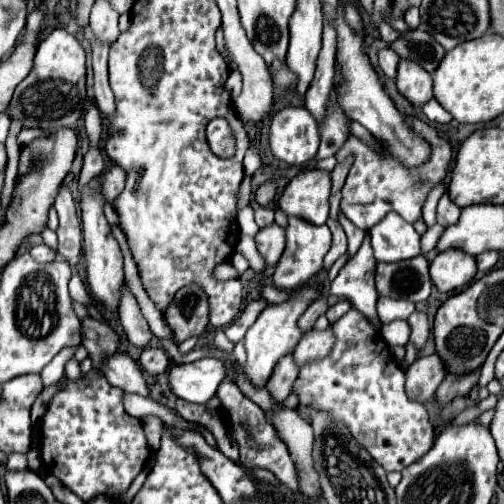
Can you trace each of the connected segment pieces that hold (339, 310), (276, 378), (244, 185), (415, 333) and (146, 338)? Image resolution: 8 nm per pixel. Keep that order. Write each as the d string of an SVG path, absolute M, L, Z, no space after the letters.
M341 301L341 303L335 303L331 309L329 309L329 313L327 313L327 319L329 319L329 323L335 323L339 317L343 317L347 311L351 309L351 305L347 303L347 301Z
M287 353L285 357L281 357L281 361L277 363L277 367L273 369L273 373L267 381L269 393L273 393L273 397L277 401L283 401L291 393L291 385L297 379L297 373L299 373L299 369L293 359L293 353Z
M245 175L239 185L239 191L237 191L237 211L247 207L249 203L251 203L251 177Z
M419 311L411 313L411 317L407 321L411 325L411 343L415 343L417 349L421 349L429 337L429 333L432 332L432 325L429 325L427 315L419 313Z
M127 283L121 287L121 301L119 301L119 319L121 325L127 333L127 339L135 345L135 347L147 347L151 343L153 333L149 331L149 325L145 321L145 317L141 315L139 303L135 299L135 295L129 291Z

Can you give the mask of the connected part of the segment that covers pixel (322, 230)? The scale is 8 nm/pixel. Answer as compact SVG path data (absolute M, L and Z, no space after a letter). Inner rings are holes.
M289 217L287 247L285 247L283 257L273 275L275 287L293 291L293 289L309 283L323 269L323 257L329 251L329 247L331 247L331 233L329 233L327 225L313 225L309 221L303 221L301 217Z

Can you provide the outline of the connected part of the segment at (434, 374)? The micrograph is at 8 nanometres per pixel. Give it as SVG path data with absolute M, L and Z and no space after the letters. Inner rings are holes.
M437 355L419 357L409 369L406 370L405 391L409 399L425 403L435 395L435 389L445 379L445 367L441 365ZM415 389L421 389L421 395L413 395Z

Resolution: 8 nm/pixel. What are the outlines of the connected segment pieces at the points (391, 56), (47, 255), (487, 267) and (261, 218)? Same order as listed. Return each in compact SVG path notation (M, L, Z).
M385 47L379 51L379 67L383 69L383 73L387 77L397 75L397 63L399 63L399 57L397 57L397 53L393 53L391 47Z
M35 245L33 249L31 249L31 257L35 259L35 261L39 261L39 263L49 263L49 261L55 261L57 259L57 251L53 251L51 247L47 247L47 245Z
M485 251L485 253L477 255L475 259L477 259L477 267L479 267L479 271L487 273L487 271L491 271L491 269L493 269L493 265L497 263L499 253L497 253L497 251Z
M255 207L255 223L259 227L267 227L273 221L275 221L273 219L273 209L269 209L269 207Z

